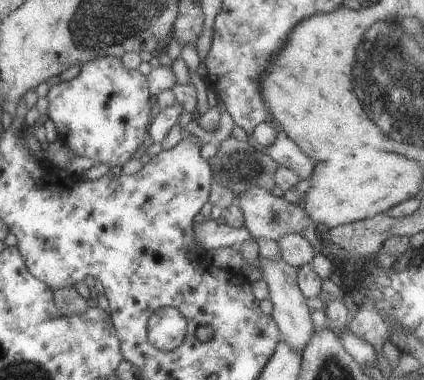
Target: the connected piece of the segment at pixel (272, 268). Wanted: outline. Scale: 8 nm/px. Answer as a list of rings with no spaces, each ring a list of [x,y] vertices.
[[[280,258],[277,261],[259,260],[259,267],[263,282],[268,286],[268,299],[272,304],[271,318],[275,321],[283,343],[289,345],[293,351],[302,351],[313,335],[313,323],[310,319],[311,309],[304,303],[304,296],[296,285],[297,268],[289,266]]]

